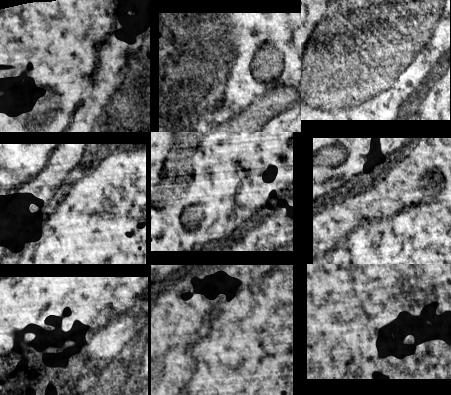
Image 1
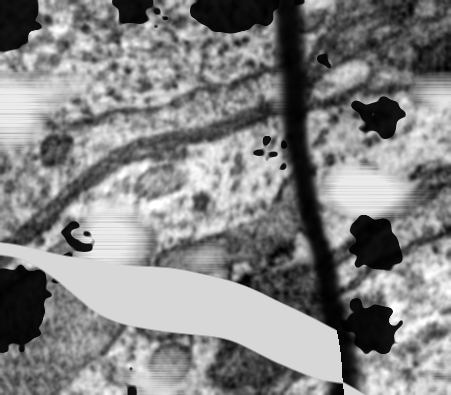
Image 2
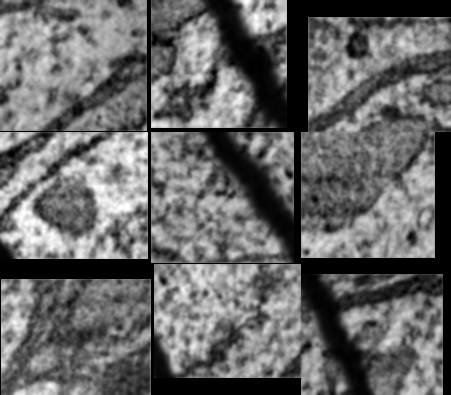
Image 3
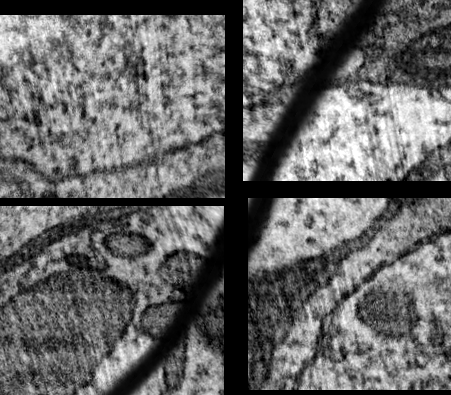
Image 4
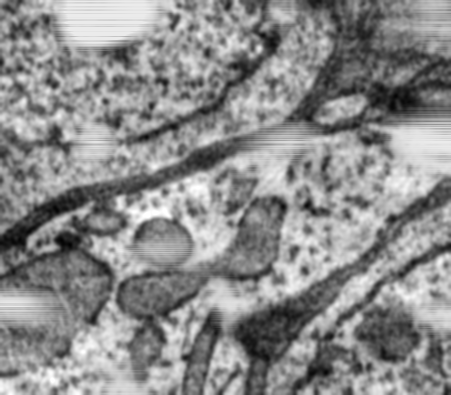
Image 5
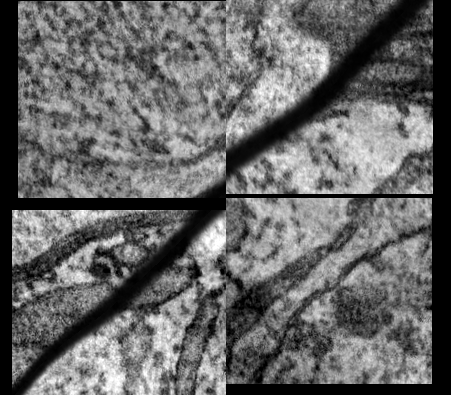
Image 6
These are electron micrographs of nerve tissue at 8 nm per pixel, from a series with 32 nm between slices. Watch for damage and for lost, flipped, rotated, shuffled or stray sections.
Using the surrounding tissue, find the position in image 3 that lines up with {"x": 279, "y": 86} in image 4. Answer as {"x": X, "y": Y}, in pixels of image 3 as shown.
{"x": 214, "y": 343}

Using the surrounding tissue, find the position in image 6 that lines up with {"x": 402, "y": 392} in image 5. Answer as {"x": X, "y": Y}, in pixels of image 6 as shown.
{"x": 371, "y": 370}

